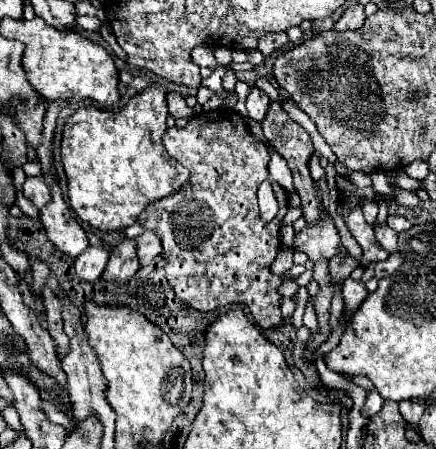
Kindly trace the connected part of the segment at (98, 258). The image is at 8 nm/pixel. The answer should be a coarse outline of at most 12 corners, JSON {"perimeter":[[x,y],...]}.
{"perimeter":[[88,247],[74,263],[88,283],[100,279],[110,247]]}

